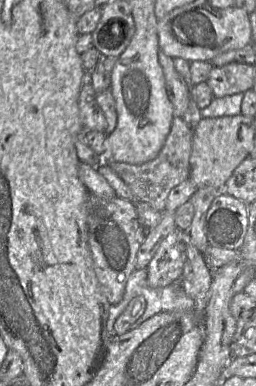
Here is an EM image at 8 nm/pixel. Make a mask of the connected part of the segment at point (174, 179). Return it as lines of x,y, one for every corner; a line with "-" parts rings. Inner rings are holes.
174,117
170,132
158,156
146,163
135,165
125,162
109,161
98,155
100,165
109,165
129,186
138,201
148,203
158,212
164,213
170,191
188,180
190,174
190,155
192,151
193,130
182,118

